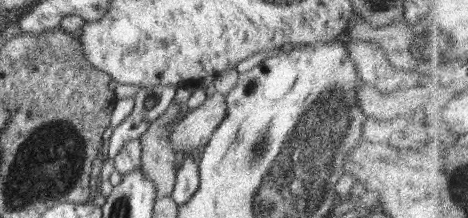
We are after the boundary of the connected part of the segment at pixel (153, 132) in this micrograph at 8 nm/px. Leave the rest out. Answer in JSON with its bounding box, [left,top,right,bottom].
[137,100,183,201]

